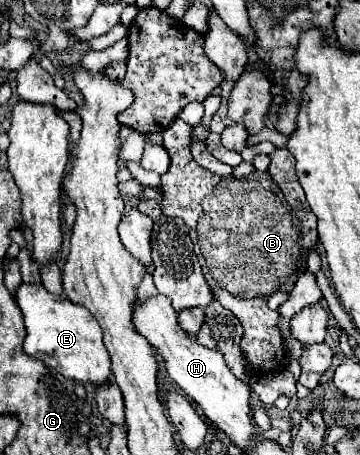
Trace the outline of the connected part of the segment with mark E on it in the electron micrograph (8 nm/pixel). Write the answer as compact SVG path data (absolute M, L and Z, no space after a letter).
M22 283L16 293L16 303L24 315L26 323L26 341L24 351L40 359L46 367L58 371L64 377L70 377L80 383L106 385L112 379L112 363L108 351L102 343L102 329L94 321L88 309L72 305L68 297L48 293L42 285Z

